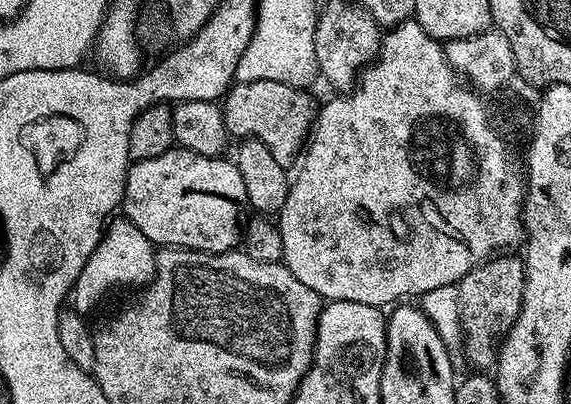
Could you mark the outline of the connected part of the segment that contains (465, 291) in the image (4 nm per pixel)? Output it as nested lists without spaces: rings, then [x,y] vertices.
[[[500,253],[491,259],[486,259],[480,263],[474,269],[470,269],[470,273],[466,273],[466,277],[462,277],[458,284],[458,290],[460,293],[460,334],[462,336],[462,355],[465,355],[470,362],[473,363],[473,368],[476,369],[488,369],[495,364],[497,354],[500,350],[500,345],[504,341],[504,336],[507,335],[508,330],[514,325],[514,321],[518,317],[520,312],[520,306],[522,305],[522,293],[524,292],[524,260],[523,258],[517,257],[516,259],[512,253]]]

